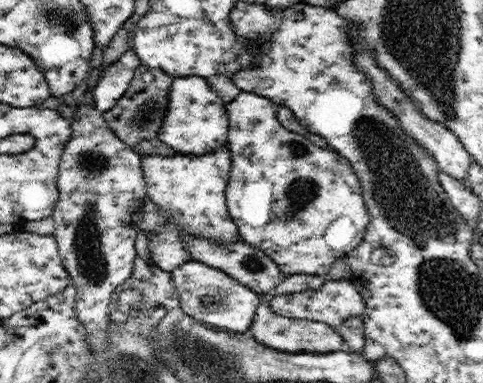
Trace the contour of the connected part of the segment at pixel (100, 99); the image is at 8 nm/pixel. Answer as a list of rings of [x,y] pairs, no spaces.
[[[128,49],[118,60],[103,68],[93,91],[93,105],[96,110],[105,113],[116,106],[118,100],[128,90],[128,86],[134,78],[135,70],[141,63],[140,57],[134,53],[133,49]]]

